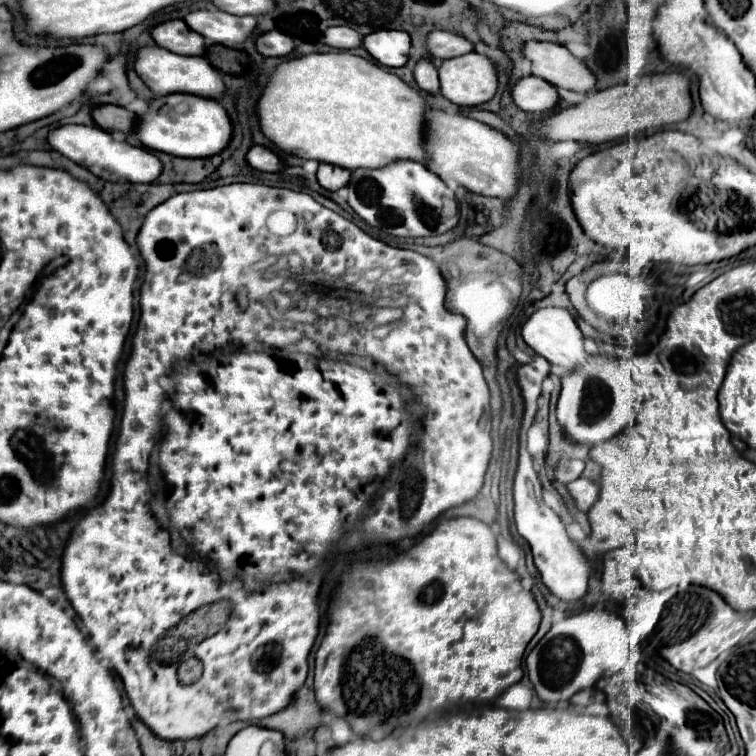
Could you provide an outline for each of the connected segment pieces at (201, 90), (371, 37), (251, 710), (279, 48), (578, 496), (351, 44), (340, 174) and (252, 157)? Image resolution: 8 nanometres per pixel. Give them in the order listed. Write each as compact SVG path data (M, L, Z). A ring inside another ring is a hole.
M152 46L152 48L140 48L138 50L134 68L136 68L138 76L144 80L144 84L156 96L194 94L200 98L220 100L226 94L226 84L222 80L222 74L210 64L210 60L206 56L178 56L178 54L164 50L160 46Z
M378 30L364 36L364 48L382 66L404 66L410 52L410 36L402 30Z
M233 183L218 186L218 188L212 188L212 190L194 190L194 192L174 194L172 198L168 198L166 202L162 202L160 206L152 208L146 214L144 226L140 228L140 232L136 236L136 244L138 244L138 250L140 250L140 254L146 262L146 272L144 272L144 282L142 282L142 288L140 288L140 320L138 320L138 328L132 336L132 352L130 352L130 356L124 364L124 412L122 412L122 420L120 420L118 442L116 442L116 448L114 448L114 454L112 454L110 492L100 506L88 510L78 520L78 524L72 528L72 532L66 540L66 546L64 546L64 554L62 554L60 580L62 580L62 588L64 588L66 598L70 600L72 608L76 610L81 619L83 633L87 636L87 642L92 646L94 653L96 656L100 654L104 660L108 660L112 664L112 668L120 674L124 688L126 688L126 694L130 698L130 704L132 704L138 720L144 722L152 730L152 734L156 734L162 740L168 740L168 742L184 740L186 742L186 740L192 740L192 738L206 736L210 730L214 730L218 726L218 722L222 718L228 718L232 722L262 720L262 718L268 718L272 714L282 712L294 700L298 688L302 688L306 678L308 678L308 654L312 650L312 644L316 642L318 628L320 628L320 610L318 610L320 588L314 586L314 582L312 582L314 574L306 574L306 572L314 570L331 549L335 548L335 550L343 553L348 551L359 552L375 544L391 545L397 544L404 538L413 539L432 520L436 520L442 512L446 512L450 508L464 506L466 502L474 500L472 490L478 490L478 492L482 490L484 476L486 476L486 470L488 470L488 464L490 464L490 458L492 458L490 390L488 390L488 384L484 380L480 362L474 358L474 354L472 356L464 354L466 320L444 308L444 296L446 296L448 284L444 282L440 266L434 260L430 260L430 258L426 258L418 252L392 247L368 236L354 222L350 222L350 220L342 218L340 214L324 208L322 204L318 204L312 196L308 196L304 192L270 187L262 183ZM277 269L288 269L297 280L308 281L308 283L316 284L318 287L322 286L322 296L331 296L336 302L335 306L330 308L332 317L341 316L341 313L345 310L346 312L350 311L349 313L352 316L354 310L360 308L360 306L378 306L378 308L394 308L396 312L400 312L400 318L390 320L386 324L376 324L370 318L364 320L364 322L356 322L354 316L352 316L354 323L348 328L348 334L337 334L337 336L331 336L331 330L323 330L322 326L325 321L319 321L316 331L316 324L298 323L294 327L294 322L274 320L264 306L264 300L270 298L272 290L280 290L282 284L284 284L284 278L280 278ZM229 344L230 348L234 348L234 350L226 350L226 352L220 352L218 356L214 356L213 353L227 348ZM193 358L194 360L190 360L190 364L186 368L182 368L180 372L172 370L176 363ZM175 388L176 394L173 394L170 389ZM164 394L174 396L172 396L172 408L164 416L164 436L162 436L162 444L160 444L158 466L164 474L164 485L169 487L168 490L170 489L168 491L170 496L167 496L165 502L170 524L176 530L190 530L194 542L197 542L195 549L198 552L193 553L188 550L187 556L176 554L176 552L170 550L169 532L161 524L158 524L158 520L150 514L150 510L146 506L146 502L150 498L150 484L148 484L146 472L149 472L150 454L158 445L162 434L163 413L161 409ZM402 394L410 394L407 402ZM284 572L306 574L306 576L302 576L298 580L294 578L294 580L288 580L288 582L276 582L264 592L249 592L252 591L252 580L260 580L260 578L268 580L268 578L284 574ZM218 600L228 600L232 604L230 616L228 616L228 620L226 620L226 624L222 626L220 632L216 632L212 638L206 638L204 642L200 642L196 646L196 650L194 648L188 650L192 656L196 656L204 664L204 674L198 682L194 682L190 686L182 686L178 682L177 669L171 669L170 673L170 666L162 666L162 663L154 660L151 654L152 646L168 628L178 624L178 620L184 616L184 612L188 614L188 610L196 610L198 606L212 604L212 602L218 602ZM266 644L276 644L280 648L280 658L278 658L278 664L272 666L272 670L258 672L258 668L252 664L252 656L260 646L266 646Z
M278 30L266 32L256 40L256 48L260 54L264 56L276 56L276 58L284 58L288 54L292 54L294 50L294 40Z
M578 478L578 480L574 480L574 482L570 482L568 484L568 490L570 490L570 494L572 494L572 498L576 500L576 506L580 508L580 510L590 510L592 508L592 504L598 500L598 496L600 496L600 486L598 486L598 482L594 482L594 480L590 480L590 478Z
M334 26L322 34L322 42L332 48L352 50L352 48L362 46L362 36L356 30L352 30L350 26Z
M320 164L318 168L318 182L326 190L340 190L350 182L350 172L342 170L340 166Z
M252 146L246 158L252 168L262 172L278 172L282 168L282 158L266 146Z

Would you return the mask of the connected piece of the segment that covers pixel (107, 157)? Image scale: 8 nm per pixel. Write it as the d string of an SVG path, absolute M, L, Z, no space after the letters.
M60 126L50 132L48 142L54 150L70 158L72 162L84 166L90 170L94 176L104 178L108 182L130 182L130 184L152 184L160 174L162 174L162 162L158 156L146 148L130 146L128 142L118 142L114 140L106 130L98 126Z

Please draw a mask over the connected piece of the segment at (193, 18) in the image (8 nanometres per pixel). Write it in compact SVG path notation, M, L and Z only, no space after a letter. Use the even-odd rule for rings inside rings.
M196 10L186 14L184 22L200 32L208 42L240 50L256 28L256 16L232 16L222 10Z

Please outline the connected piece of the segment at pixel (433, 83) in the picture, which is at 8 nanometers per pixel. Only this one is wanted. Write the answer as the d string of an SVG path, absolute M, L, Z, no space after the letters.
M420 58L420 60L416 62L414 78L416 78L418 88L420 88L420 90L424 90L424 92L436 94L436 92L440 90L438 70L436 70L436 66L432 64L432 60L430 60L430 58Z

